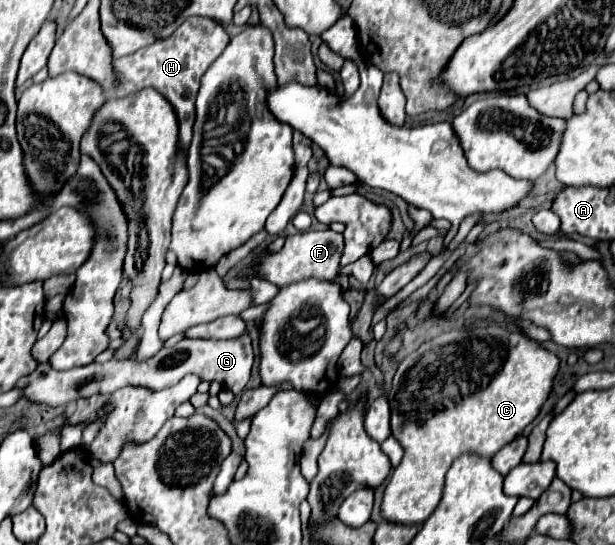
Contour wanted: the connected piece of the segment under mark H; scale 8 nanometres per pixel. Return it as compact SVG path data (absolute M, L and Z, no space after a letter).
M190 17L168 39L156 41L154 45L148 45L144 49L138 49L132 55L126 55L114 61L114 69L118 73L116 97L124 97L126 93L132 93L144 87L154 87L158 93L162 93L176 111L178 127L180 127L178 149L186 155L192 141L194 101L196 101L200 77L206 73L210 63L214 63L214 59L222 55L228 41L230 41L228 33L218 21L212 21L206 17Z

